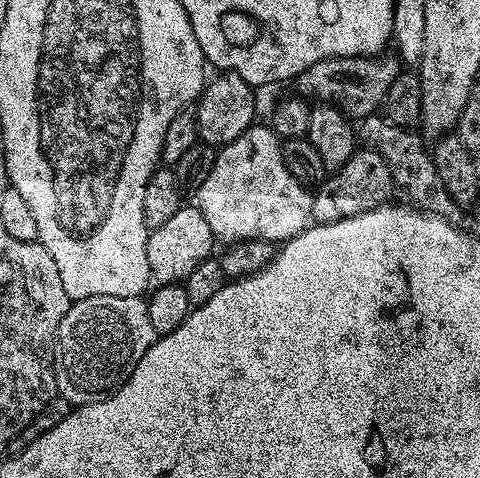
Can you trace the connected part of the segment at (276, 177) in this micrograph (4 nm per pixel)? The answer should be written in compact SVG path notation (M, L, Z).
M252 126L246 128L236 140L222 145L216 151L209 174L193 192L194 207L205 214L205 222L209 222L209 230L215 235L216 241L224 245L236 244L242 240L286 242L308 227L313 192L308 185L297 182L297 178L289 174L281 158L282 149L280 137L275 135L270 126Z

